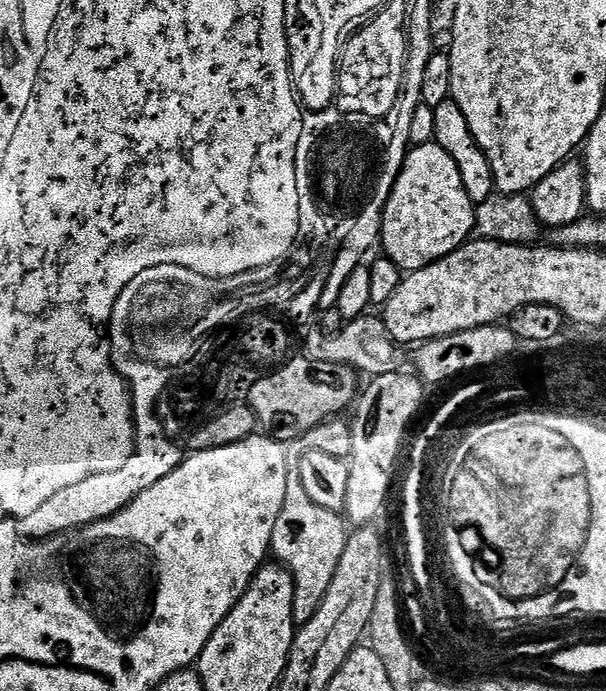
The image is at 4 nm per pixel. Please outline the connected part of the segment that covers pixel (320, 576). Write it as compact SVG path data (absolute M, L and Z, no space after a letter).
M344 418L323 420L318 426L314 426L314 430L302 434L287 445L286 502L282 502L282 514L278 514L278 522L274 522L270 552L292 576L296 587L294 621L297 625L314 618L326 590L330 590L330 578L334 578L334 570L338 570L338 558L342 558L342 550L346 550L349 534L345 517L341 513L322 509L306 494L301 479L302 456L317 451L348 458L352 445L351 423Z

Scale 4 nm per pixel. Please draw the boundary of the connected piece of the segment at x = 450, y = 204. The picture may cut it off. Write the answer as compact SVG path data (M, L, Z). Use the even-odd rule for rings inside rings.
M434 142L409 147L404 165L390 190L390 198L384 207L384 217L380 232L380 244L384 248L383 255L392 260L405 273L422 270L443 256L458 250L467 244L476 226L476 210L472 199L466 194L466 186L462 186L462 174L458 174L458 166L454 166L454 158L442 150Z

